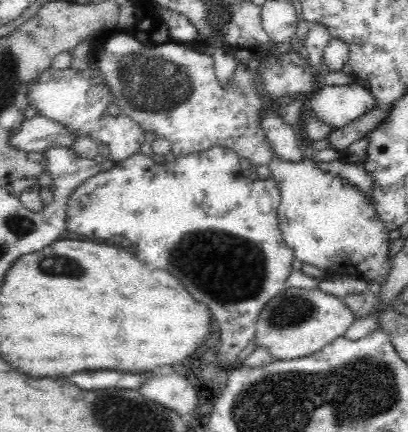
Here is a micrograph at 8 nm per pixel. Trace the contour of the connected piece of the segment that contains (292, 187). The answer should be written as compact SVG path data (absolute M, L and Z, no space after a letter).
M278 155L267 164L271 177L276 181L281 194L277 216L283 241L291 248L294 258L304 264L312 264L324 269L329 278L333 276L356 276L367 283L383 284L390 272L390 257L388 257L389 232L379 219L370 197L350 185L342 177L326 172L316 165L312 159L301 158L300 161L285 161Z

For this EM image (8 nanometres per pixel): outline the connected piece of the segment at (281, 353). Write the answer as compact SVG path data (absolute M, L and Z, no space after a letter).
M285 288L258 314L255 345L266 348L274 361L304 358L343 336L354 321L354 313L340 297L314 288Z

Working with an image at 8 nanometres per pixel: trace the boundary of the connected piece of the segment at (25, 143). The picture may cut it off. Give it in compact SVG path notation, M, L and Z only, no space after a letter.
M33 116L23 120L21 127L18 127L14 135L10 135L10 145L24 152L44 152L54 146L55 148L70 148L77 140L78 135L74 131L69 131L65 126L50 120L44 116Z

